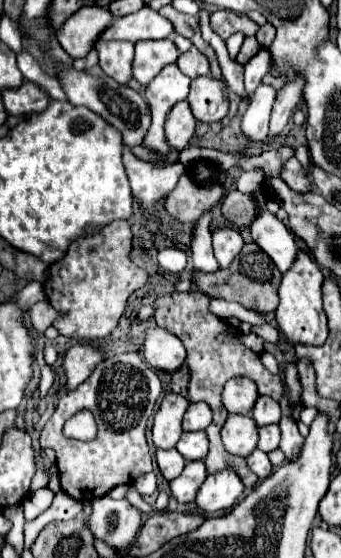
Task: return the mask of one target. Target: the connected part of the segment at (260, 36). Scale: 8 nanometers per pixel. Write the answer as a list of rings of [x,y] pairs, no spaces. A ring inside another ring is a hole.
[[[271,23],[263,25],[263,27],[257,31],[257,41],[259,41],[259,45],[265,47],[265,49],[273,43],[273,37],[275,37],[275,29],[273,29]]]

